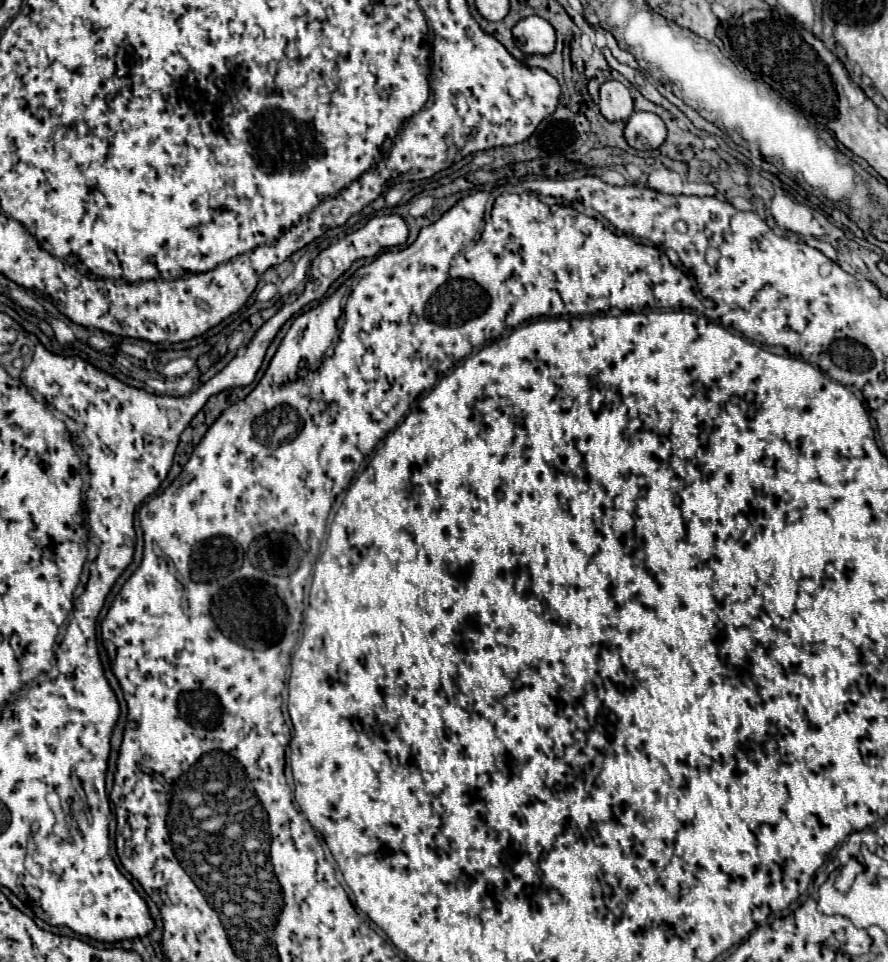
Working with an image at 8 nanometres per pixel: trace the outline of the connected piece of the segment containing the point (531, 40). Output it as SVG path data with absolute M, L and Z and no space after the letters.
M524 17L520 19L514 29L514 43L526 55L548 55L554 51L556 33L548 21L542 17Z

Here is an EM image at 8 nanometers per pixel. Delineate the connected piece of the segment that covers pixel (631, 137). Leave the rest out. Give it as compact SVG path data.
M634 111L624 127L624 137L630 147L646 151L662 145L666 139L666 125L656 117L654 113L648 111Z

